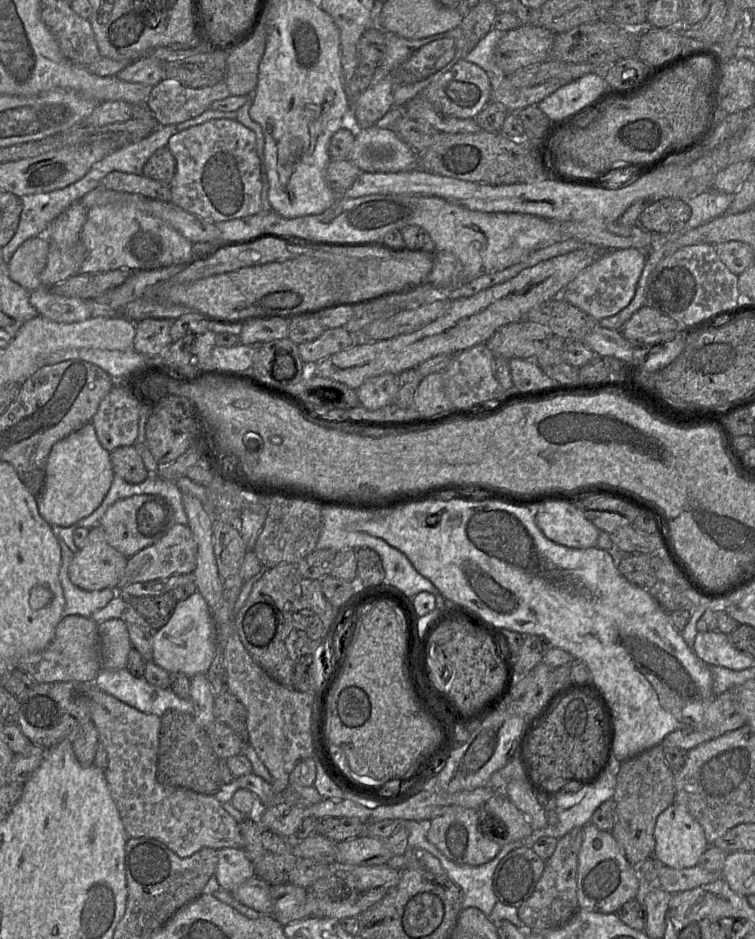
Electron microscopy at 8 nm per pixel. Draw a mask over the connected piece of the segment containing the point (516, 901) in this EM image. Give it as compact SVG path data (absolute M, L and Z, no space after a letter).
M531 847L509 852L497 865L493 890L499 902L518 908L533 893L544 869L545 861Z

